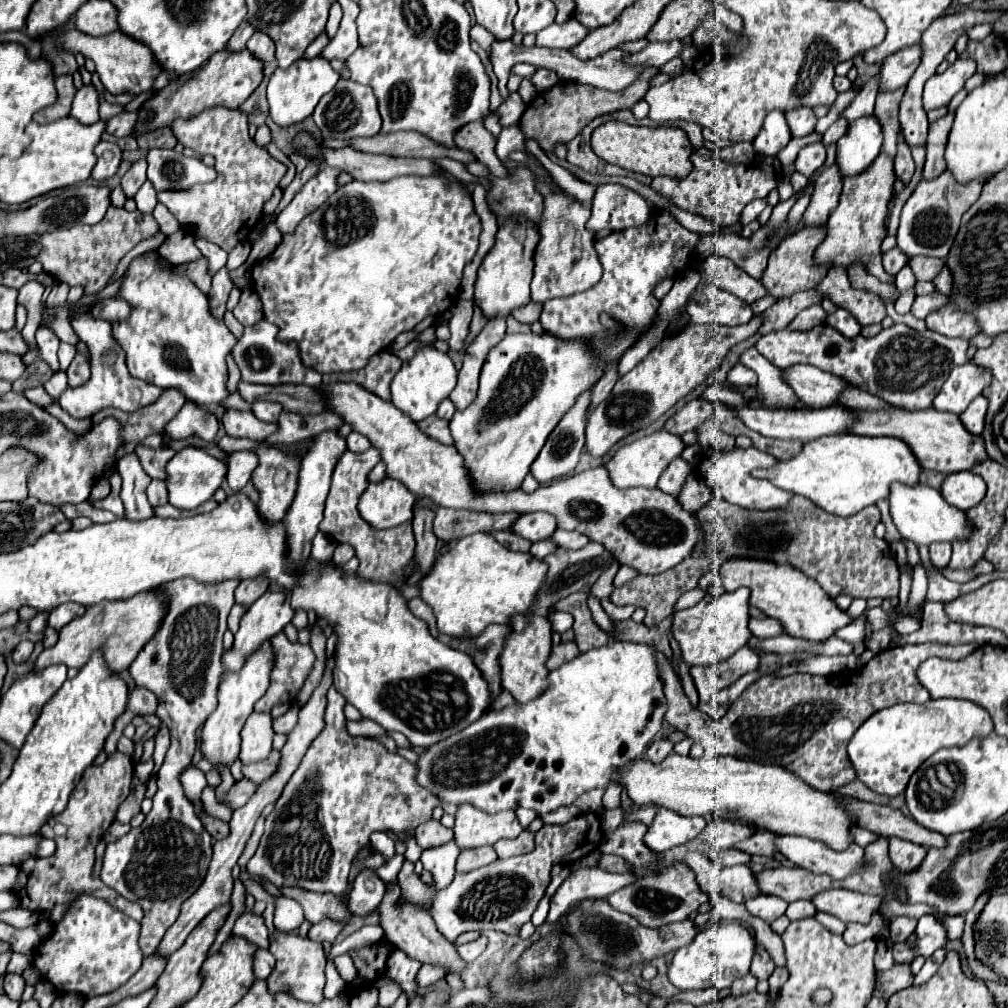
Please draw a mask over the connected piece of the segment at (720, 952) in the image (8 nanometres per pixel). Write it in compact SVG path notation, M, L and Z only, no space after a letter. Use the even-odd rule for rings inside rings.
M722 922L712 924L696 934L696 938L674 952L674 958L668 966L668 980L678 990L704 990L704 988L728 988L732 980L740 978L750 970L750 960L754 956L754 938L740 922Z

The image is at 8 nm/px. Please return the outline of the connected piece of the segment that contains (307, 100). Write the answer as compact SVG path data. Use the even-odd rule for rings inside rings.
M322 56L312 58L312 60L300 58L298 62L294 62L286 70L276 68L268 80L268 90L266 90L266 98L268 98L268 106L270 106L270 118L280 128L288 128L292 124L302 122L304 118L308 118L314 112L320 98L324 94L328 94L336 86L336 82L338 82L338 74L332 70L330 62L324 60Z

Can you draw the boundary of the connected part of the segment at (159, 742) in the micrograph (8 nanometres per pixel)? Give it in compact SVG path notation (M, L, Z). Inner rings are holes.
M162 726L162 728L158 728L158 730L156 730L156 750L154 750L154 770L152 770L150 778L158 774L158 770L160 770L162 762L164 762L164 756L166 756L166 750L168 750L168 746L170 746L170 738L168 738L168 728L166 728L166 726Z

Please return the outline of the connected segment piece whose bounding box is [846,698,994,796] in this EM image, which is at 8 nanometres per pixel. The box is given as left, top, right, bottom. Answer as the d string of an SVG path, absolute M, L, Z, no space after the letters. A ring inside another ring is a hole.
M930 700L926 704L898 704L878 714L872 714L852 736L846 752L856 778L870 790L884 796L898 796L916 768L940 748L964 746L974 736L984 736L994 730L990 714L982 706L966 700Z

